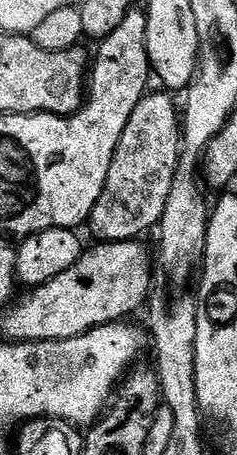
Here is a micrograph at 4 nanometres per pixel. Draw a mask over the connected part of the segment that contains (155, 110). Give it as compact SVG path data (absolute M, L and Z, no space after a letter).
M164 91L154 94L147 94L139 102L139 106L135 106L135 114L131 114L131 122L127 122L127 130L123 130L123 138L119 138L119 146L115 150L115 158L111 158L111 170L107 170L107 182L103 186L103 194L99 194L99 202L95 202L95 210L87 221L88 227L93 227L93 232L101 242L112 242L115 240L136 240L144 237L144 232L148 228L156 229L160 225L163 218L163 210L167 206L167 198L171 194L171 186L173 179L177 173L177 161L181 159L181 133L183 131L182 121L179 119L179 108L173 105L173 100Z

